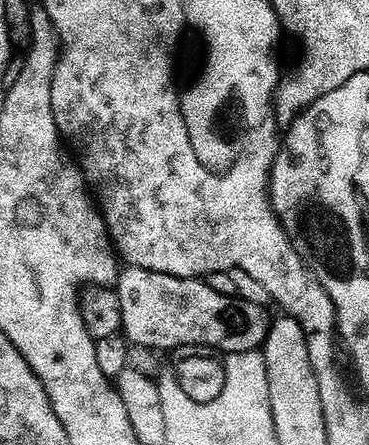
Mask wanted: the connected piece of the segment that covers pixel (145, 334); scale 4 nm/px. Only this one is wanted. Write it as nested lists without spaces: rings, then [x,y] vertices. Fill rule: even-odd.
[[[139,266],[123,269],[118,275],[116,293],[127,343],[146,350],[177,352],[205,348],[222,356],[262,350],[270,331],[271,311],[243,298],[230,297],[221,289],[213,290],[206,284],[196,278],[157,274]]]

